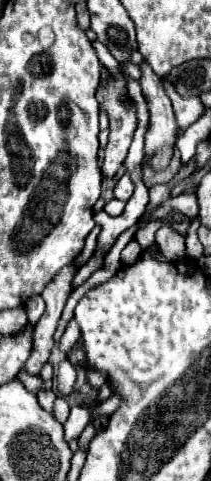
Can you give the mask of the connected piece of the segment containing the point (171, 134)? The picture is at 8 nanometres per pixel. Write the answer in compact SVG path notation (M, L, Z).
M141 64L141 88L149 104L149 130L145 134L145 158L153 170L165 170L169 166L171 150L175 146L175 114L169 96L161 86L161 78L147 66Z

